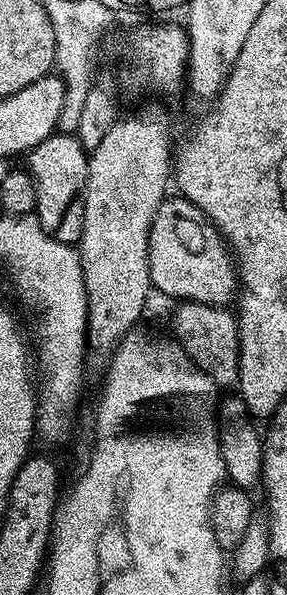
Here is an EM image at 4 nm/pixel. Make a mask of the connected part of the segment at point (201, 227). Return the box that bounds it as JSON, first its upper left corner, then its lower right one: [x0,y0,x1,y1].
[148,195,238,307]

